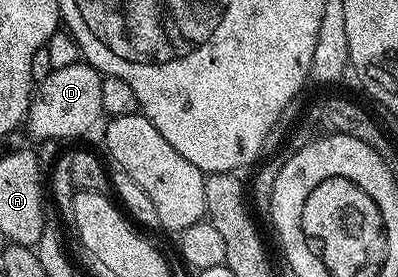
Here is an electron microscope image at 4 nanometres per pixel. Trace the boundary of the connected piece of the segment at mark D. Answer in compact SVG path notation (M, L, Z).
M79 59L72 67L51 69L48 79L44 79L33 94L30 111L24 122L32 136L39 142L54 140L65 142L65 137L82 137L104 114L100 103L100 87L103 74Z

